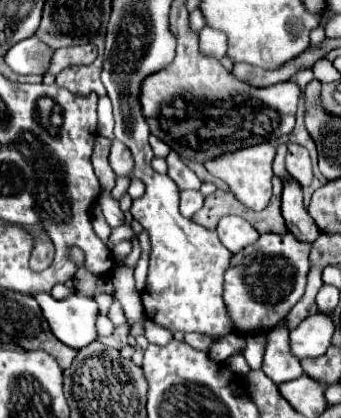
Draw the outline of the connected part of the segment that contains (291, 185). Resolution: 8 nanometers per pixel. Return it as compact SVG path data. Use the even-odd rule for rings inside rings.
M281 178L283 182L283 218L287 222L289 232L295 234L295 238L303 242L315 242L315 238L321 234L315 226L315 220L309 216L305 204L303 204L303 188L293 178Z

